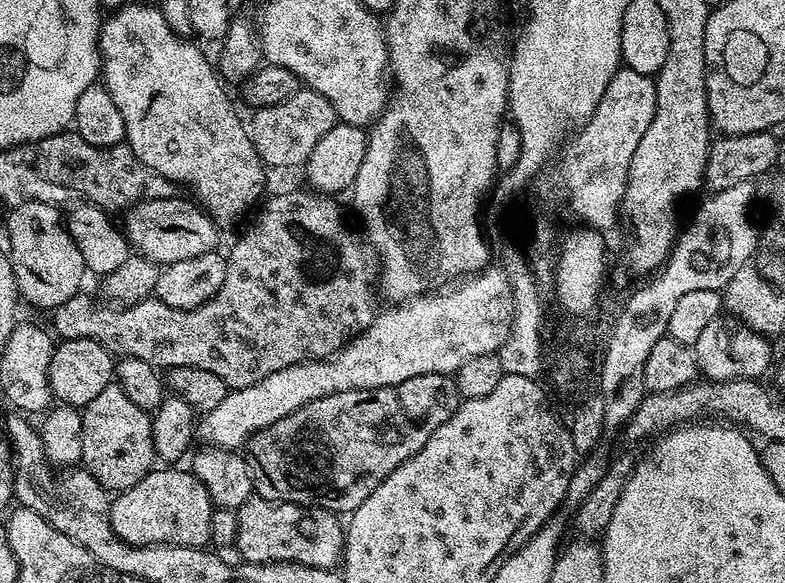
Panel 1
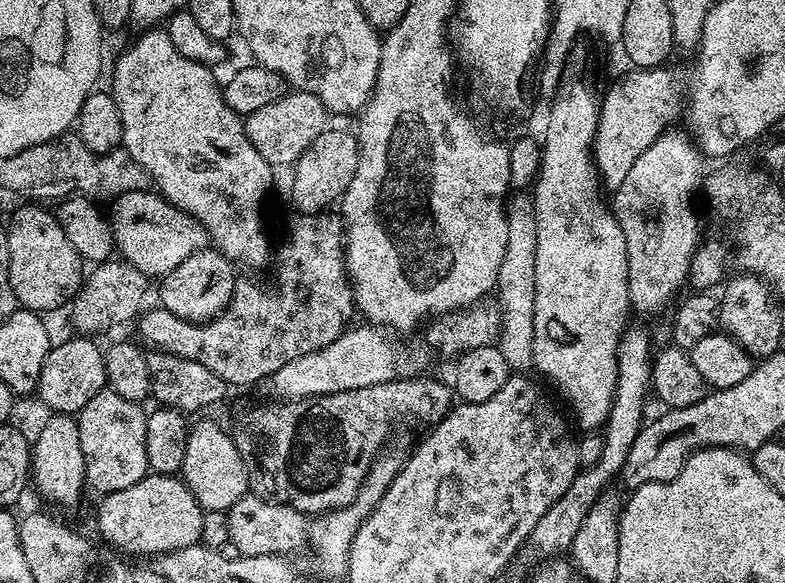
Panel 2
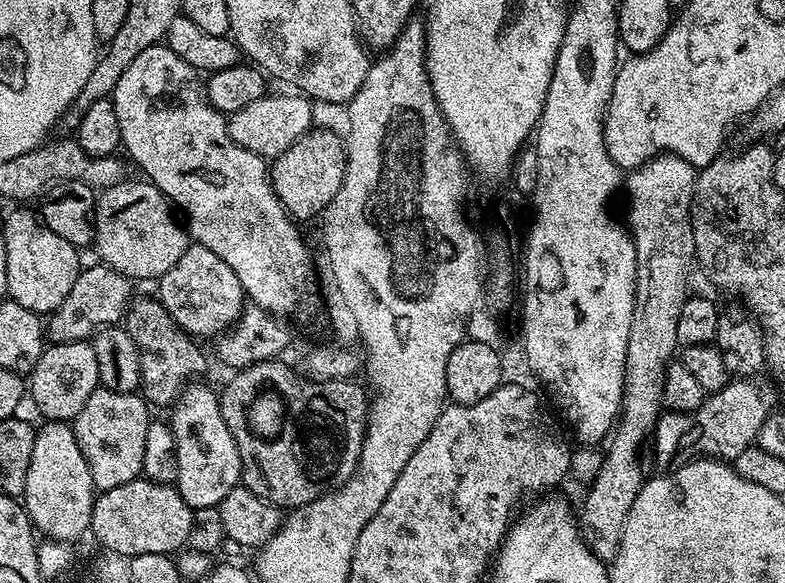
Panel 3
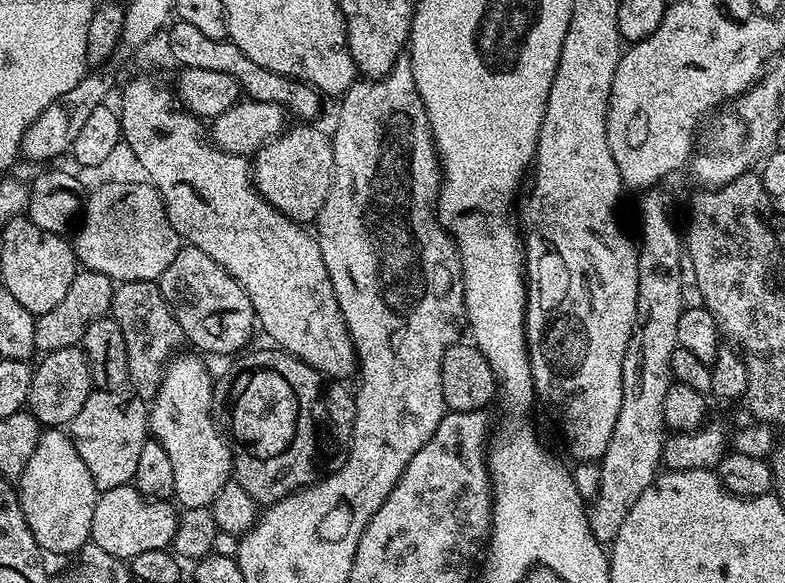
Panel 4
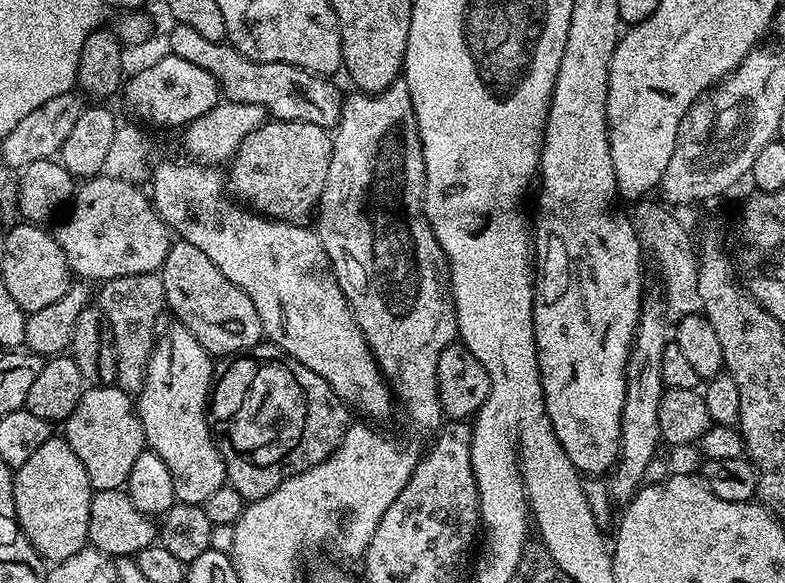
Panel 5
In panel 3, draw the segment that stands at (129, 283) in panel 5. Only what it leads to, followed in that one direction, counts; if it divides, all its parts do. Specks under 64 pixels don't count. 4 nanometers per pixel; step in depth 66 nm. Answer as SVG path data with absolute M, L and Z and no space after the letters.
M144 296L133 299L126 313L126 327L140 352L140 386L149 405L167 409L176 403L193 378L200 378L208 368L208 360L197 341L182 331L170 318L159 299Z

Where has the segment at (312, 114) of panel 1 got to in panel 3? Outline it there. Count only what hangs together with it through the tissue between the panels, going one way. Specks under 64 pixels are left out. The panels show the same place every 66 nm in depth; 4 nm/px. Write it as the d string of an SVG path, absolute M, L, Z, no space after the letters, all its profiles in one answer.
M269 94L258 98L258 102L250 102L250 106L242 106L242 110L231 113L227 117L230 138L238 142L246 150L265 158L281 156L287 148L294 146L298 138L311 132L313 101L303 94L292 96L275 96Z

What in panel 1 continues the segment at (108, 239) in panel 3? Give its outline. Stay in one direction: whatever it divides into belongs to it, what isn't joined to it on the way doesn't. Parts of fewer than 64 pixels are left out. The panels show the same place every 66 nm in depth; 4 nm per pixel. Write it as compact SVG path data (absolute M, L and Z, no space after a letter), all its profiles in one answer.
M178 199L139 200L122 216L122 231L127 236L129 245L157 266L186 262L186 258L198 258L198 254L206 254L217 247L218 226L212 221L212 217L199 203L191 199Z

